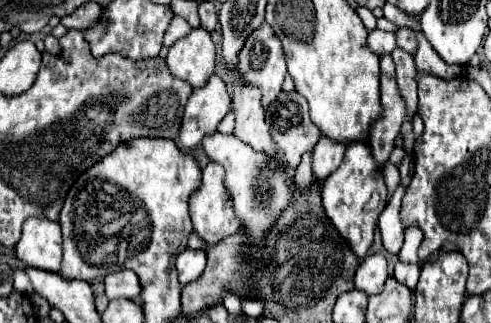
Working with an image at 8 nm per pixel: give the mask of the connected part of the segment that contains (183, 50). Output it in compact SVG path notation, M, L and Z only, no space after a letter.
M201 26L179 38L167 54L167 66L171 74L181 80L187 80L193 88L205 86L207 78L215 72L215 64L215 44L211 40L211 34Z

